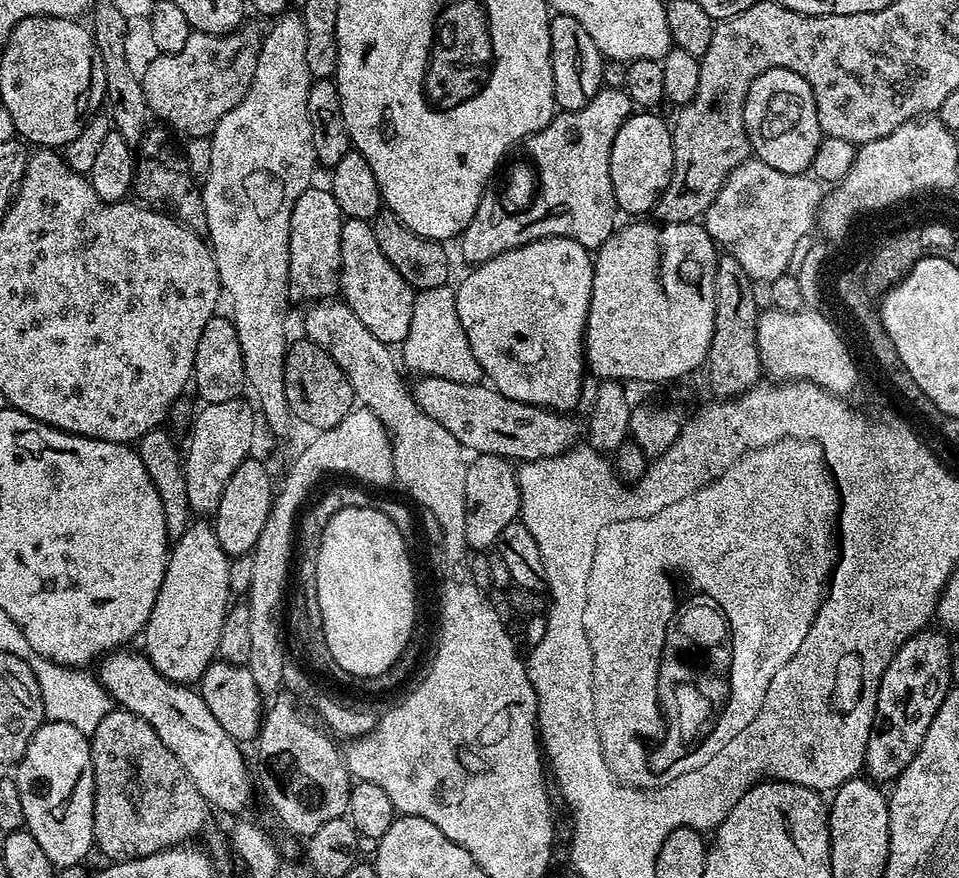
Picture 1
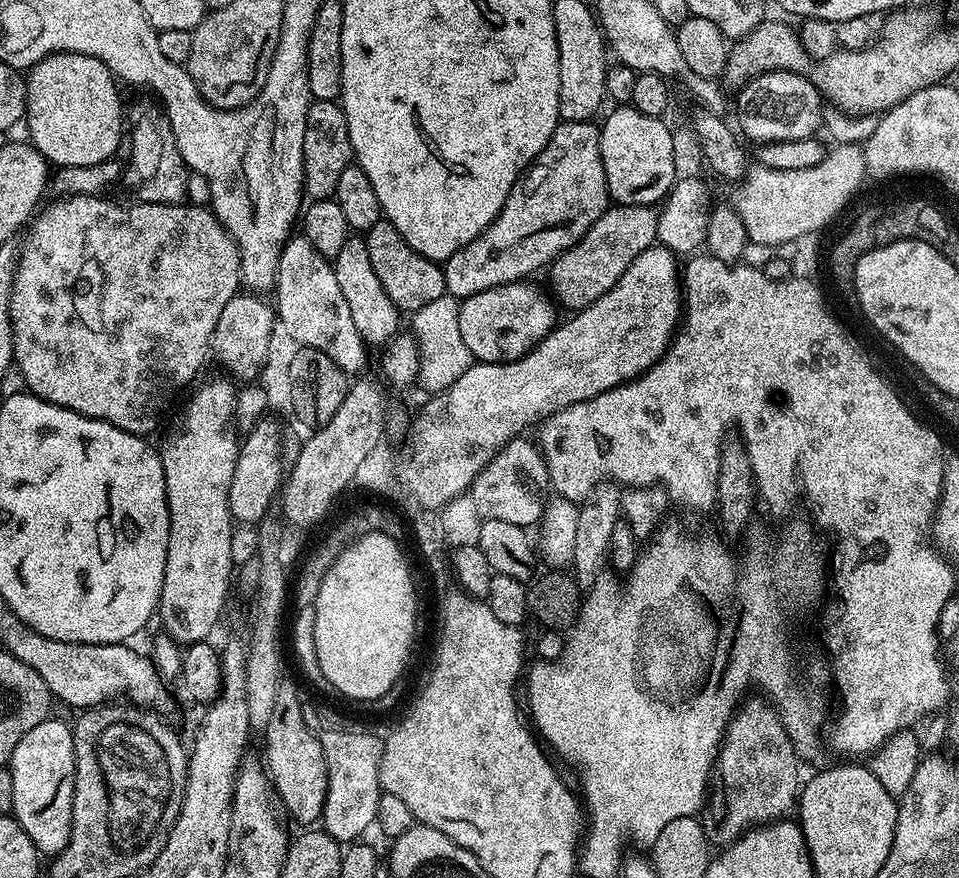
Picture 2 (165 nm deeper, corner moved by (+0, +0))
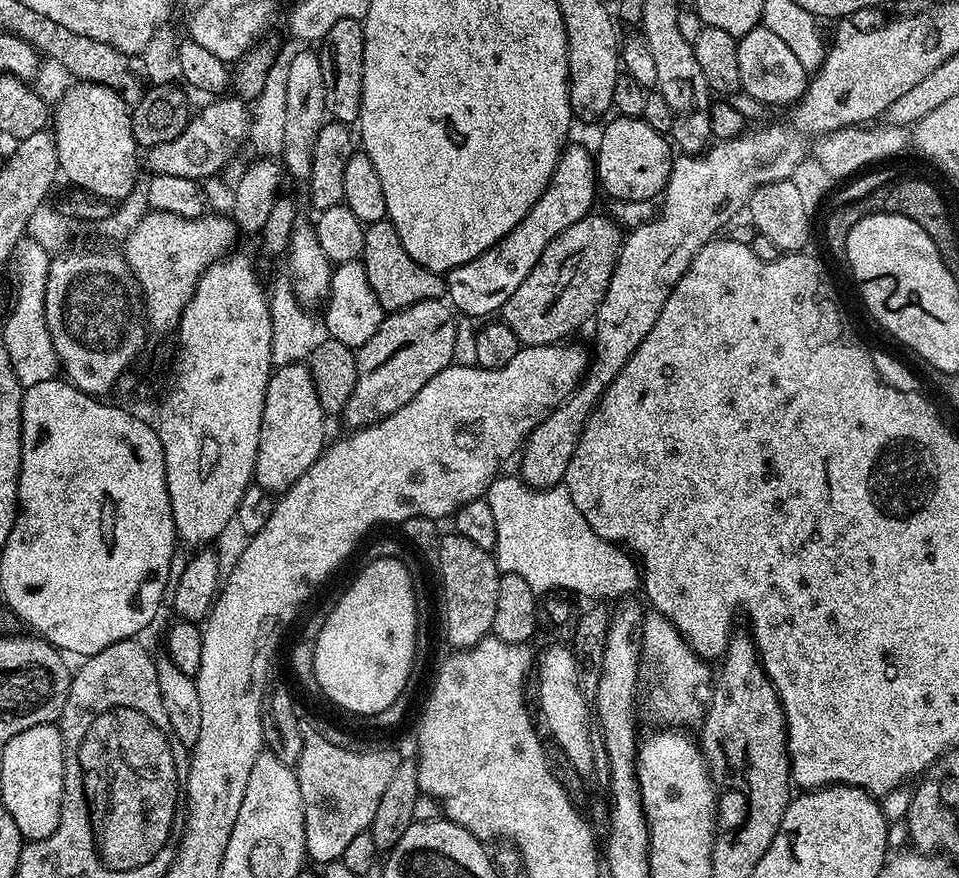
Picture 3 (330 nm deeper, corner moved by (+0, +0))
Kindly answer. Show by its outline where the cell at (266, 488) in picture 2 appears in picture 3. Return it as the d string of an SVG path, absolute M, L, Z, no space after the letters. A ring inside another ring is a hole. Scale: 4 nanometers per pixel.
M307 363L277 367L268 380L266 402L262 410L255 483L269 494L282 494L290 486L294 486L294 482L298 482L298 478L302 478L302 474L306 474L306 470L314 466L326 447L324 420L326 413L322 410L322 402L318 402Z

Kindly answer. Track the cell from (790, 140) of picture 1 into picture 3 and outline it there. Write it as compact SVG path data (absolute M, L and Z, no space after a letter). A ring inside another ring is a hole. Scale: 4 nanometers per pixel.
M757 26L738 40L738 76L740 87L746 95L752 95L765 106L788 104L799 101L808 88L810 74L798 62L797 55L782 42L774 31Z

